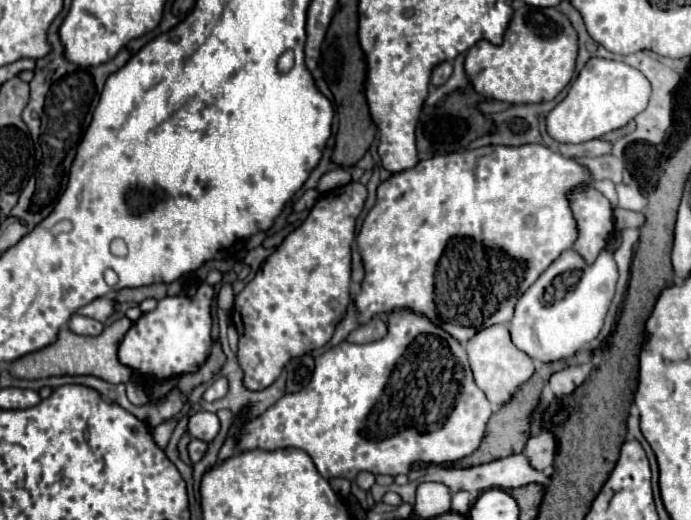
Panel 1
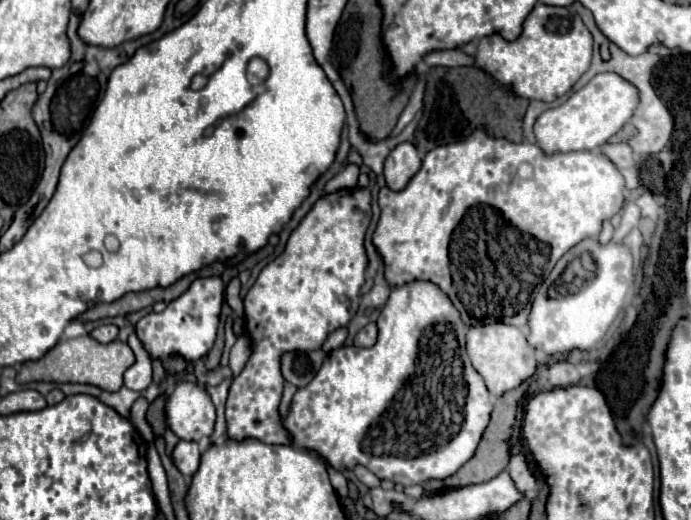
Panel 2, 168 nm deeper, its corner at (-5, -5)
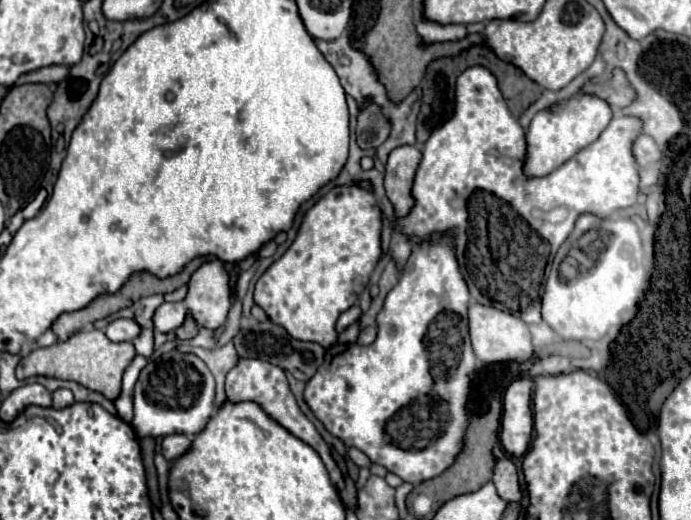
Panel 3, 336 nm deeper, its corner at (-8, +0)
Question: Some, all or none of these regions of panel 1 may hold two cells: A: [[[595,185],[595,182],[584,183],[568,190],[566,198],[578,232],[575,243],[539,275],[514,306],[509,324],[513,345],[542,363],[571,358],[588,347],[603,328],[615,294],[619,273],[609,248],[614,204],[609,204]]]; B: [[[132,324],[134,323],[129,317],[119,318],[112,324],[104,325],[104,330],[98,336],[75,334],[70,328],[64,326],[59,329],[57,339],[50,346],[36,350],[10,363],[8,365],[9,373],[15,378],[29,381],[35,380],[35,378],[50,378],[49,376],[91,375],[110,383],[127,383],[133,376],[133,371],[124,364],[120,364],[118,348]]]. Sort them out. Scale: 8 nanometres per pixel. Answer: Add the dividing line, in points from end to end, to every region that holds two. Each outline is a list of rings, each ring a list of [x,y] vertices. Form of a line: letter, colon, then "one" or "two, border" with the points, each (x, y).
A: two, border (608, 248), (606, 247), (589, 263), (570, 249)
B: one

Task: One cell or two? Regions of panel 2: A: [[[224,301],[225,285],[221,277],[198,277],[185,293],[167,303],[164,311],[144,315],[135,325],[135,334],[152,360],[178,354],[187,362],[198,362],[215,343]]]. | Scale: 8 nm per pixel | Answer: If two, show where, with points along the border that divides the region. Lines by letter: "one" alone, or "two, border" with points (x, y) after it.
A: one

